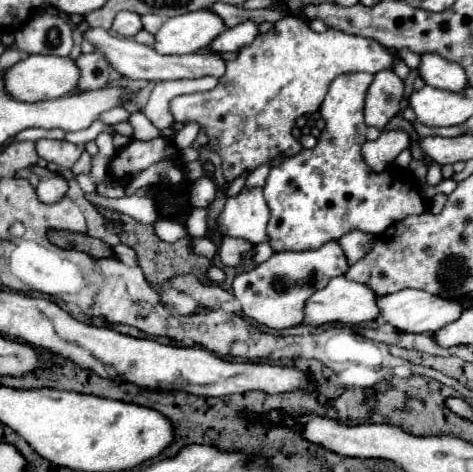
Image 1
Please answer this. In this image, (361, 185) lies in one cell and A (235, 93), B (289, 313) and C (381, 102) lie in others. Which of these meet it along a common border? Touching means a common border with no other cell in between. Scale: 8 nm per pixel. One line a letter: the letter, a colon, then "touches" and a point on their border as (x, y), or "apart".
A: touches (340, 75)
B: touches (306, 249)
C: touches (364, 101)

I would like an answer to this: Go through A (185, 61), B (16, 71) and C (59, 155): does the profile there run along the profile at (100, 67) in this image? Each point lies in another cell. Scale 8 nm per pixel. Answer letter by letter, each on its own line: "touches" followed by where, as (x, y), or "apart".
A: touches (104, 56)
B: touches (78, 76)
C: apart

